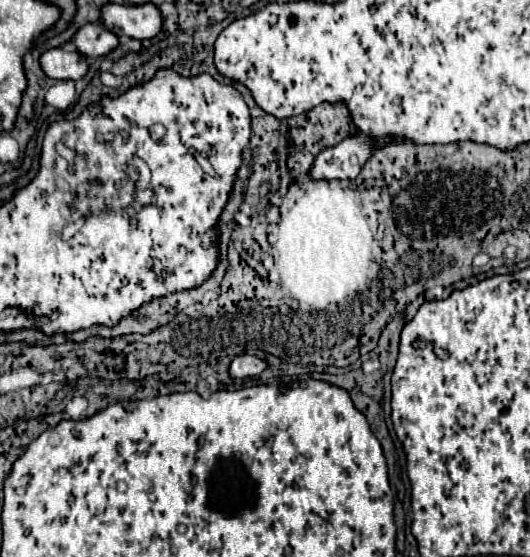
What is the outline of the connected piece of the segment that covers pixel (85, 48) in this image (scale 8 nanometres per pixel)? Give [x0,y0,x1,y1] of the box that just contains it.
[72,22,118,56]

